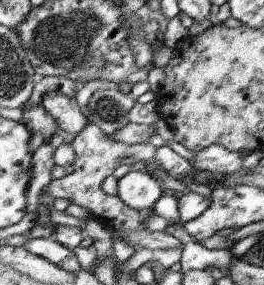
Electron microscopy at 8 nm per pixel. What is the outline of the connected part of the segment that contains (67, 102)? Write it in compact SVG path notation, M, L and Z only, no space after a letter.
M60 92L43 93L40 104L56 120L66 139L76 135L87 124L74 97Z

